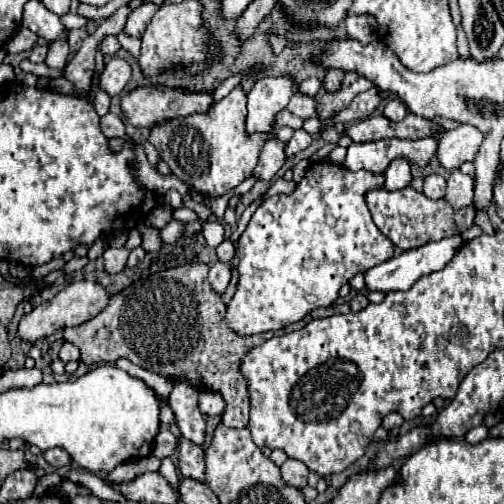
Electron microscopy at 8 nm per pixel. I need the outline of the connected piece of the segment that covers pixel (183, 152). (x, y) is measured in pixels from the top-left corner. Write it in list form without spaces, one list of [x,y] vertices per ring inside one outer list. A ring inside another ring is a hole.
[[[237,85],[227,97],[211,105],[205,113],[191,113],[185,117],[167,119],[151,127],[149,143],[159,151],[161,159],[169,165],[171,173],[189,185],[209,193],[209,195],[225,195],[233,191],[241,181],[253,175],[259,153],[267,139],[273,139],[277,131],[287,125],[293,129],[303,127],[303,119],[291,115],[287,109],[275,115],[275,123],[271,133],[247,133],[247,91]]]

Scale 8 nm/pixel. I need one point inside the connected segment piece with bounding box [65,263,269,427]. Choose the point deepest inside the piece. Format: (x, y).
(173, 323)

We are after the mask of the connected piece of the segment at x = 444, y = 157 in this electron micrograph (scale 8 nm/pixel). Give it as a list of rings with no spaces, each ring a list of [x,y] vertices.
[[[461,125],[457,129],[445,131],[439,137],[439,147],[437,147],[437,159],[441,167],[453,171],[459,169],[461,163],[473,161],[475,155],[479,153],[481,141],[483,135],[473,125]]]

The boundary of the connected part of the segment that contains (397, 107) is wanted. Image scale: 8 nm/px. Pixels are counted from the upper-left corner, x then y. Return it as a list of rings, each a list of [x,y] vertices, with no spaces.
[[[393,97],[393,99],[389,99],[389,103],[385,105],[383,115],[385,115],[387,119],[393,119],[393,121],[403,119],[403,117],[407,115],[407,107],[405,107],[405,103],[401,103],[397,97]]]

